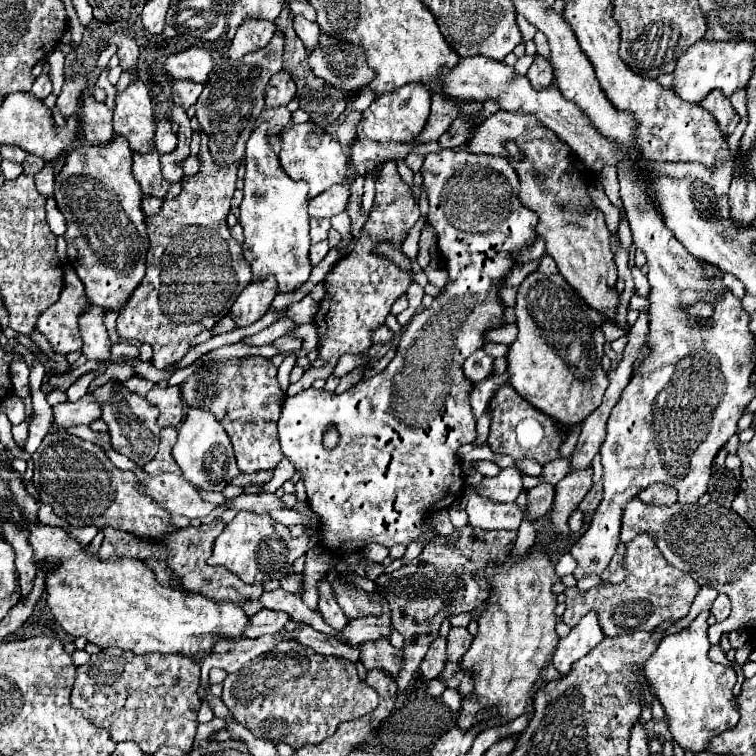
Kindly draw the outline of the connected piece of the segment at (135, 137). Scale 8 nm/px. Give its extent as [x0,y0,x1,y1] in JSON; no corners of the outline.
[113,79,155,153]

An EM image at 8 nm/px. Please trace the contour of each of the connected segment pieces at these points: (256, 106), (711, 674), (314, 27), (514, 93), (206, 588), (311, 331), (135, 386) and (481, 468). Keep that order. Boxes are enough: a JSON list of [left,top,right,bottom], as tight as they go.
[[197,33,285,165],[643,611,739,753],[293,15,321,51],[441,57,621,173],[97,521,263,617],[289,322,319,351],[121,377,155,397],[473,461,499,475]]

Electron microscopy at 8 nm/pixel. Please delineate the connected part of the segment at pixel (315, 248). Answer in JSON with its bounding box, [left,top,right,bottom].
[309,241,329,265]

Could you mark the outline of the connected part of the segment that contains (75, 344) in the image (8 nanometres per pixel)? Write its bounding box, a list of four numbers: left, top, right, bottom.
[36,267,89,355]

